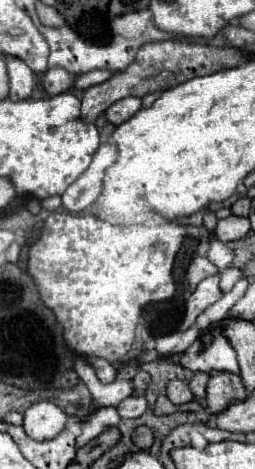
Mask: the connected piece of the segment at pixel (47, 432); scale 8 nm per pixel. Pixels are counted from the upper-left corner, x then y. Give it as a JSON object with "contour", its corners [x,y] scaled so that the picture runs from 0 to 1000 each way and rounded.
{"contour":[[[173,853],[122,864],[98,876],[90,915],[137,940],[192,940],[255,915],[263,898],[271,898],[271,885],[247,872],[231,872],[200,855]]]}

